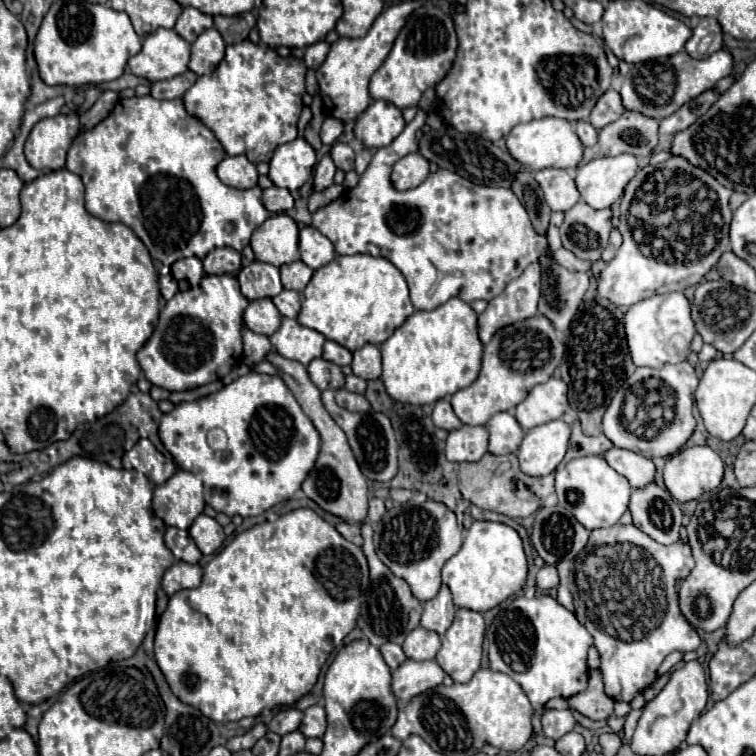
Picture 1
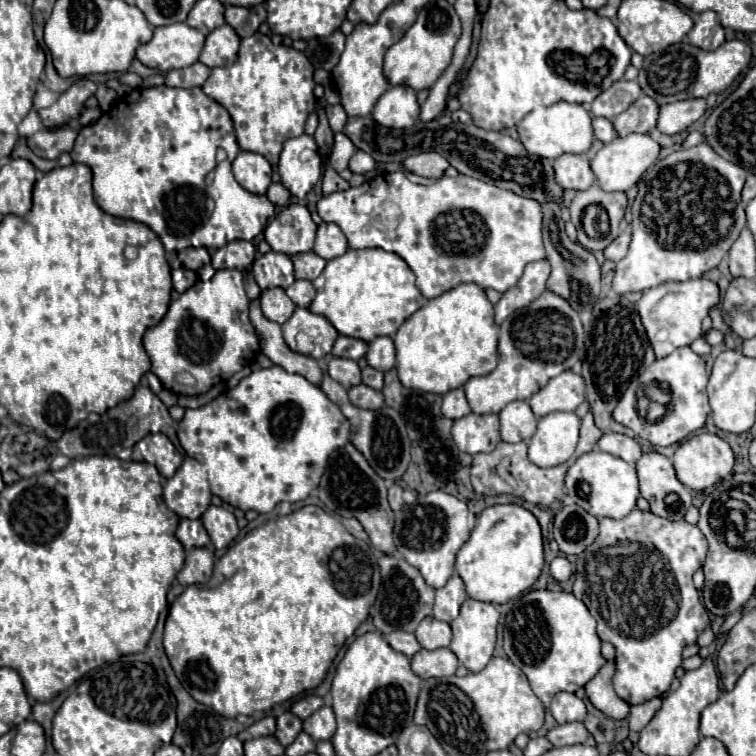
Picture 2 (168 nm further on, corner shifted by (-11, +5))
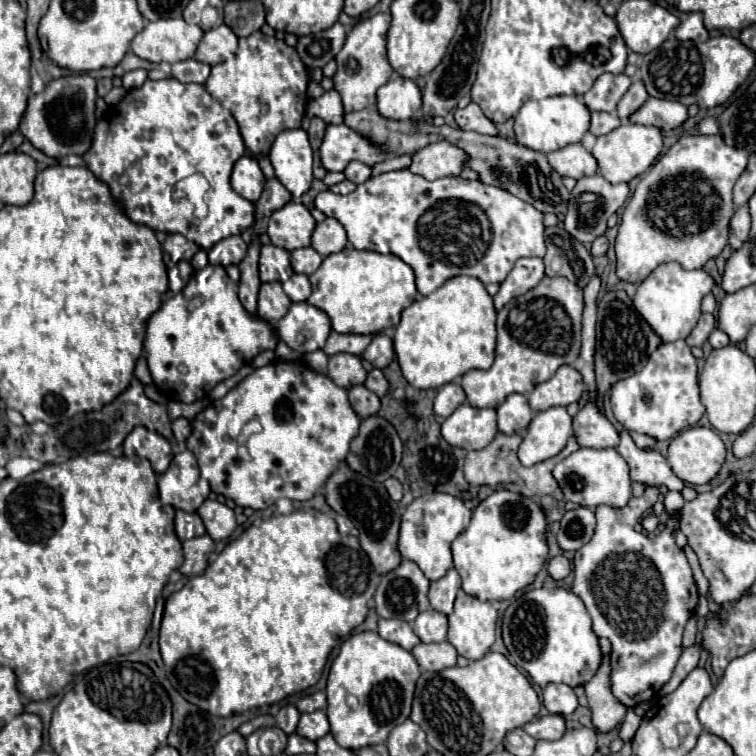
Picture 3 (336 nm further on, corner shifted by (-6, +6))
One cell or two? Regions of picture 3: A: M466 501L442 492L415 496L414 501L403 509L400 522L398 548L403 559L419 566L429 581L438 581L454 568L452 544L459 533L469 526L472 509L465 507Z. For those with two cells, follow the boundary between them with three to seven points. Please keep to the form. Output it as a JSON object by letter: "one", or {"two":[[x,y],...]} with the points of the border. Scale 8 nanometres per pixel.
{"A":"one"}

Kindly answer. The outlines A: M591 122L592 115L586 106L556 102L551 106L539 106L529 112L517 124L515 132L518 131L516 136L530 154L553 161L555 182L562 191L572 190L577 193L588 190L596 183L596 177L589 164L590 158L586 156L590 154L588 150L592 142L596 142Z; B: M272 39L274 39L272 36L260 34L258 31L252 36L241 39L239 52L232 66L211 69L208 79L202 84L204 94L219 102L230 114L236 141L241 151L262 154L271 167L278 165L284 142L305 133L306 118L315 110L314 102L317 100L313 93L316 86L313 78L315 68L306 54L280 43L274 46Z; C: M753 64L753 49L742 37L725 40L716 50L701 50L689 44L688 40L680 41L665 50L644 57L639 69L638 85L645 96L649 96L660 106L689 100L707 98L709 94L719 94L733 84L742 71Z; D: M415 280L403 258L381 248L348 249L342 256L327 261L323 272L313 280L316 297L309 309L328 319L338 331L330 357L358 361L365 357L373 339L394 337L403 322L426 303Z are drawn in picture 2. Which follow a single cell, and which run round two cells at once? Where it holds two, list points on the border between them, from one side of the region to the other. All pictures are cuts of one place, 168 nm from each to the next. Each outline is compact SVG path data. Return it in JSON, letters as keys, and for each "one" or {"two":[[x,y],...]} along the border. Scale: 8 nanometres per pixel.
{"A":{"two":[[585,155],[562,153],[552,160]]},"B":"one","C":"one","D":{"two":[[338,335],[357,337],[368,343]]}}

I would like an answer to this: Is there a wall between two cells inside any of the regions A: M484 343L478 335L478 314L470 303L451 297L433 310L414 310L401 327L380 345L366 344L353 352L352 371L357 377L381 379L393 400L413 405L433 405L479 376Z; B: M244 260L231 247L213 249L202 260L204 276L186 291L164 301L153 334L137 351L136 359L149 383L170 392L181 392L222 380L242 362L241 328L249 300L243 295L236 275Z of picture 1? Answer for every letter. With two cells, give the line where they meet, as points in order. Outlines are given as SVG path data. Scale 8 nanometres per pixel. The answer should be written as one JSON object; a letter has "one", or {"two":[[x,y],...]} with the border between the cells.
{"A":{"two":[[379,345],[381,355],[381,373],[379,378]]},"B":{"two":[[204,274],[227,273],[235,276]]}}

